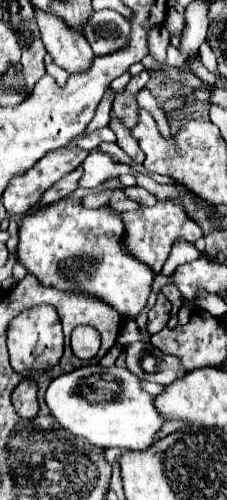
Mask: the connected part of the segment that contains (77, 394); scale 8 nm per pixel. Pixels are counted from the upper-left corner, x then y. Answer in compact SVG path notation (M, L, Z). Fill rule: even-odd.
M87 364L63 374L49 384L45 402L67 432L103 448L117 446L143 452L155 444L161 426L167 422L157 410L153 396L143 390L141 380L119 366L103 368L101 364Z

